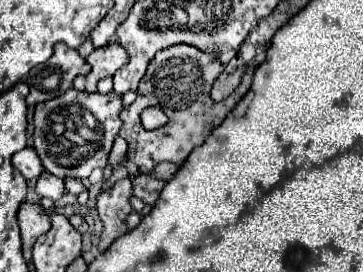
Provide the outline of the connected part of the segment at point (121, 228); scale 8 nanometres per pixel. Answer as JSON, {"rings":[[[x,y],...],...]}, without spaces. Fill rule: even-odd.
{"rings":[[[129,177],[113,183],[107,191],[97,195],[97,211],[103,221],[103,233],[97,243],[99,251],[107,249],[117,237],[129,231],[127,217],[133,211],[129,203],[131,197],[133,197],[133,189]]]}

